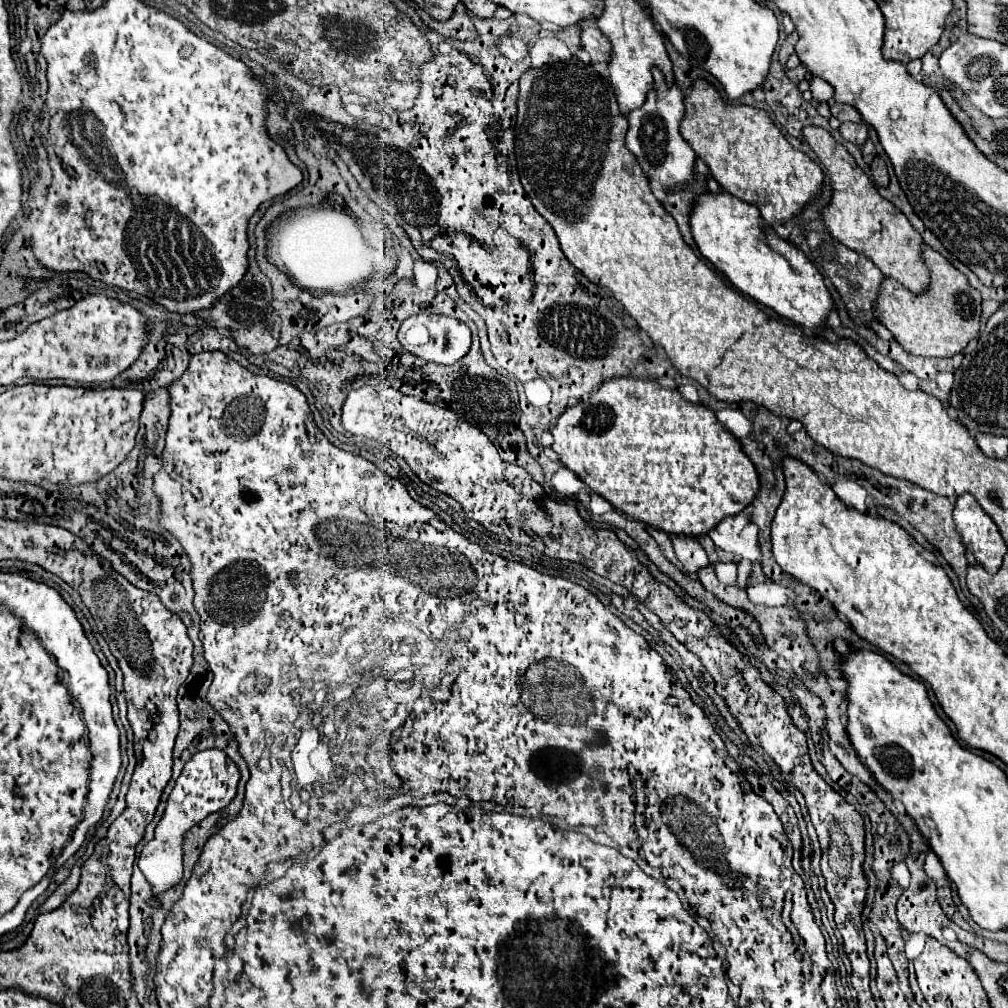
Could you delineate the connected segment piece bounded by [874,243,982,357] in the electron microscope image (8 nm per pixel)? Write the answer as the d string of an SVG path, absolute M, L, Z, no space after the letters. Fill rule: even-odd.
M922 243L920 255L930 271L928 291L914 295L894 279L884 279L874 303L874 315L908 353L922 357L952 357L966 349L974 337L978 337L982 299L976 289L972 291L966 275L938 251Z

